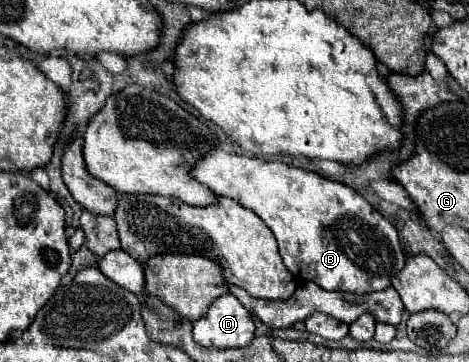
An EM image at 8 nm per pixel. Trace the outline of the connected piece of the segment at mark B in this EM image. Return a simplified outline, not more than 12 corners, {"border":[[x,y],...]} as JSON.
{"border":[[208,150],[190,176],[260,216],[296,278],[386,290],[396,228],[350,186]]}

